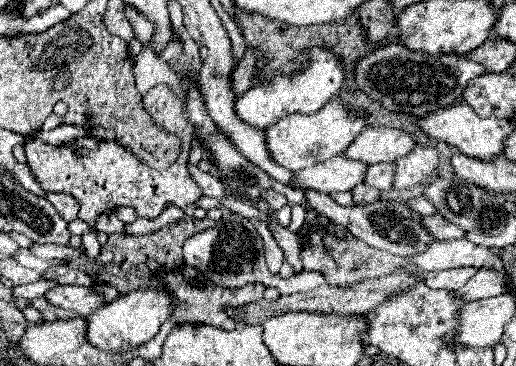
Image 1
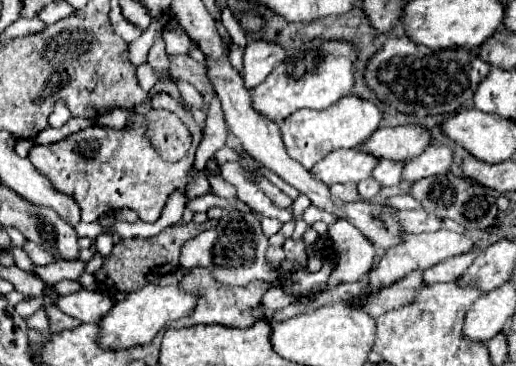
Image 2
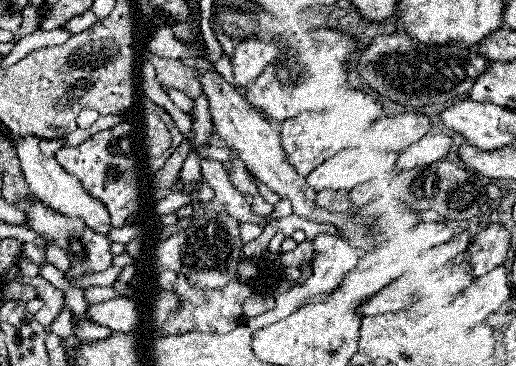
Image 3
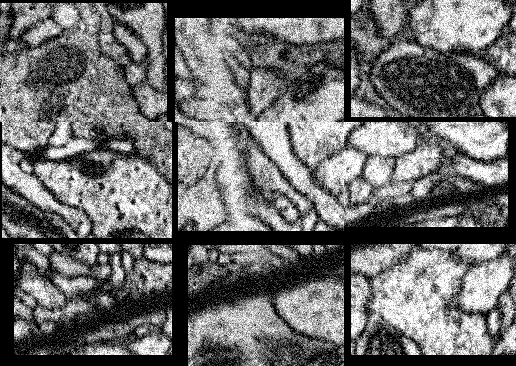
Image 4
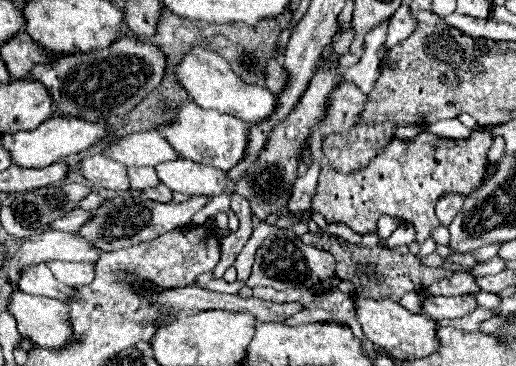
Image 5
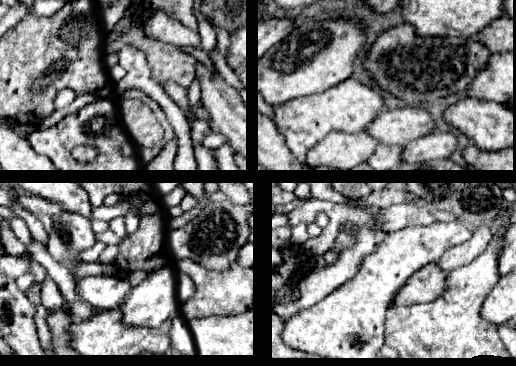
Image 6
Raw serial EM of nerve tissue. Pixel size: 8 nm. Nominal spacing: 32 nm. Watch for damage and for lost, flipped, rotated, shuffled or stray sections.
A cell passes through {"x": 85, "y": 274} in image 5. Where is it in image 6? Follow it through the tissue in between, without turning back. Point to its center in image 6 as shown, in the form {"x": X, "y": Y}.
{"x": 466, "y": 253}

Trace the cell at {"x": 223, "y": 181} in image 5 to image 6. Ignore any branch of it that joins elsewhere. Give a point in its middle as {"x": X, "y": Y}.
{"x": 342, "y": 151}

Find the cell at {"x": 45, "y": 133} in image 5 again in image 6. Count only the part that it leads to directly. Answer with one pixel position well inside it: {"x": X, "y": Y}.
{"x": 493, "y": 127}

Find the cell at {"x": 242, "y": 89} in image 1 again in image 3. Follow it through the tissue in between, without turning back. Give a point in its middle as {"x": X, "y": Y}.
{"x": 252, "y": 55}

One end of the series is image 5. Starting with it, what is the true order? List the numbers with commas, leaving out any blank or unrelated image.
5, 1, 4, 2, 3, 6

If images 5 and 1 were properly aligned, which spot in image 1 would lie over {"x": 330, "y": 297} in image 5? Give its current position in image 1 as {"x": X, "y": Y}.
{"x": 190, "y": 293}

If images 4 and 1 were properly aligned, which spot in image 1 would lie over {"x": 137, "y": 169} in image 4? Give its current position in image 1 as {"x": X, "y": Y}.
{"x": 118, "y": 151}

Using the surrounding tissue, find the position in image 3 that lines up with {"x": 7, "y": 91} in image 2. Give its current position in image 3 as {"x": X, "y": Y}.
{"x": 28, "y": 96}

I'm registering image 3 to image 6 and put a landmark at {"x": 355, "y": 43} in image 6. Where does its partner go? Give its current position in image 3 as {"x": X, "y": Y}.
{"x": 352, "y": 48}

